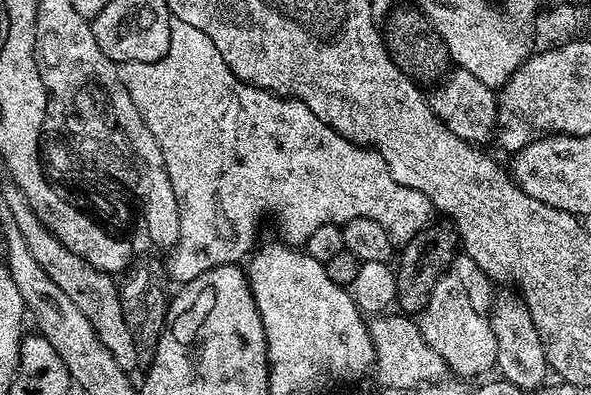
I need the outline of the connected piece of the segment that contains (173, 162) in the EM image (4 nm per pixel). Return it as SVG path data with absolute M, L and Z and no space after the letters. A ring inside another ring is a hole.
M172 20L171 41L163 58L157 59L153 63L122 63L119 67L119 74L121 84L127 89L135 109L139 109L147 129L151 129L159 149L163 153L163 161L167 165L167 177L171 177L171 189L175 189L175 201L179 205L179 237L177 244L171 249L170 255L173 256L167 259L167 275L172 282L174 279L177 285L195 281L195 277L216 267L222 267L228 263L240 264L242 262L240 259L244 260L254 250L253 238L257 235L257 222L260 221L264 211L273 212L278 225L298 237L298 242L303 245L307 241L308 235L315 229L319 229L319 225L328 223L344 225L347 221L359 217L367 217L371 221L383 225L385 232L395 241L408 241L416 237L423 228L428 227L434 218L433 202L427 197L423 197L423 193L419 193L415 189L407 189L407 185L399 185L399 181L395 181L395 177L391 177L381 155L369 150L368 147L358 147L357 144L344 139L339 132L331 129L322 119L315 117L315 113L311 113L311 109L307 109L307 105L303 105L298 99L272 95L270 91L252 87L250 83L245 83L239 77L235 77L235 73L231 73L231 69L223 61L219 49L215 49L215 45L211 45L211 37L207 37L207 33L199 33L199 29L195 29L195 25L187 25L187 21Z

